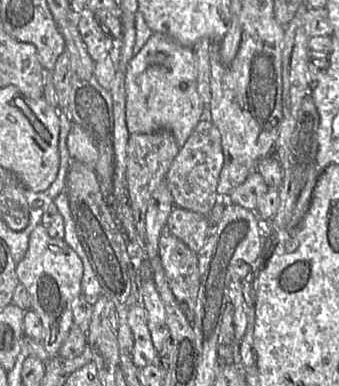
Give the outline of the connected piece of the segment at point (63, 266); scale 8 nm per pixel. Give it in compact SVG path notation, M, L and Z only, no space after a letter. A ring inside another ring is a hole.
M38 224L30 234L29 245L23 259L16 264L16 274L19 283L24 285L30 295L31 310L40 318L43 326L42 344L50 357L59 355L60 348L74 324L72 302L81 293L81 281L84 267L79 255L65 242L64 239L55 239L49 236L47 227Z

